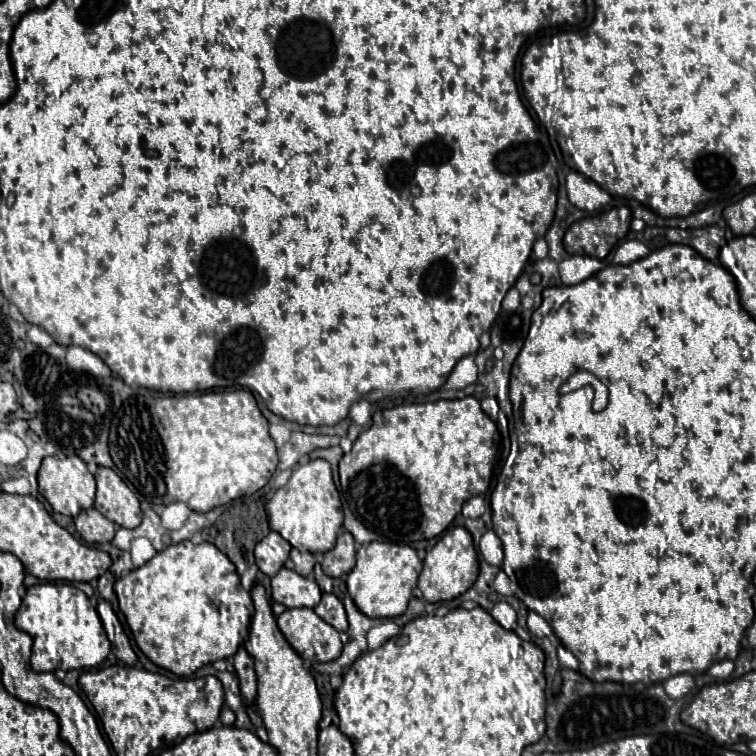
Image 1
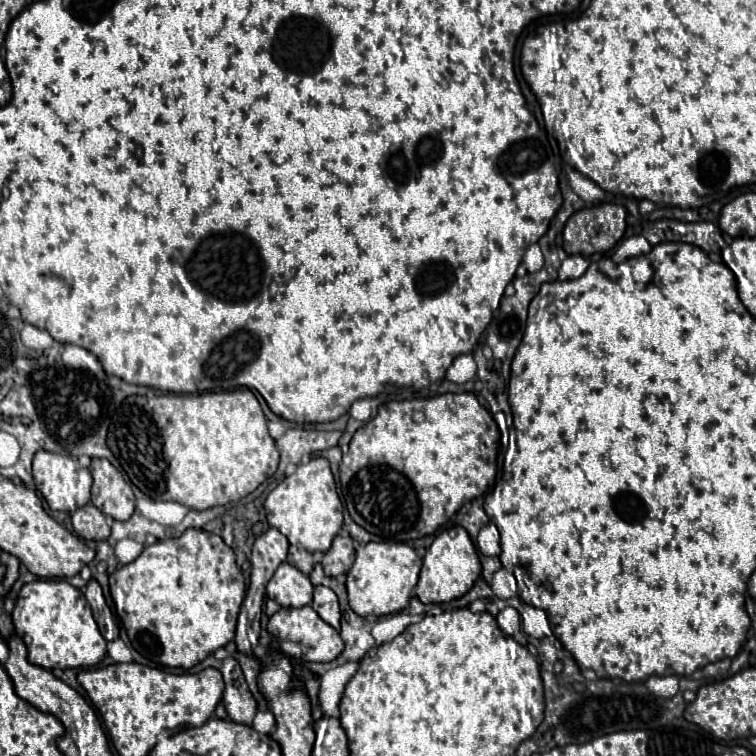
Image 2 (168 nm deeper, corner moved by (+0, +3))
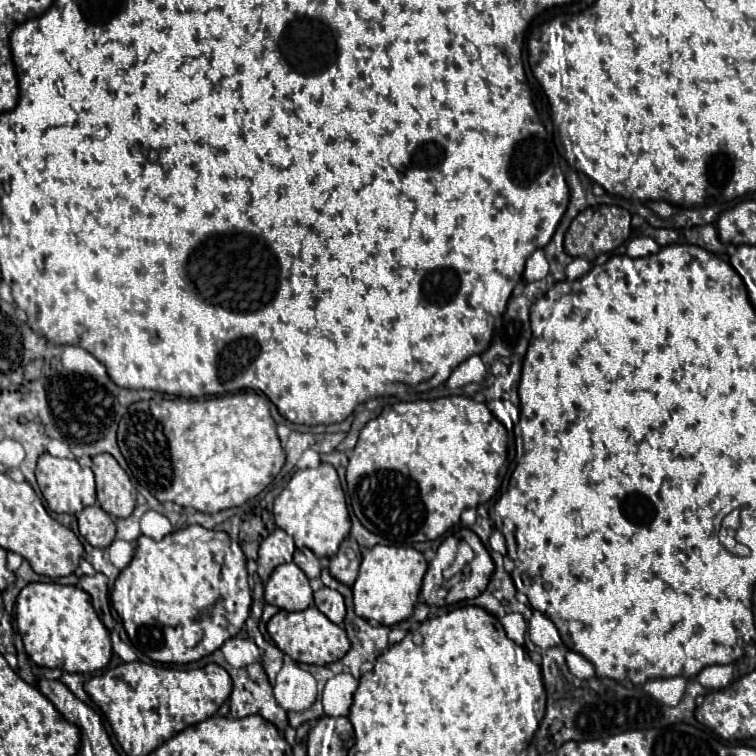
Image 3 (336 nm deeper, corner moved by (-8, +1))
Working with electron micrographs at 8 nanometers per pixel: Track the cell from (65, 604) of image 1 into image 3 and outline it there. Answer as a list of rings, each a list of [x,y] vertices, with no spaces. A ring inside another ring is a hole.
[[[28,583],[16,599],[16,631],[34,665],[92,673],[112,659],[110,631],[100,621],[86,591],[60,583]]]

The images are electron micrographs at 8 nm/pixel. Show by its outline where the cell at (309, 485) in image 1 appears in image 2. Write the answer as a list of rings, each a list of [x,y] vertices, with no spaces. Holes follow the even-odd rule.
[[[314,457],[306,465],[298,465],[296,473],[286,477],[274,491],[270,491],[264,509],[268,523],[280,533],[286,533],[290,545],[304,548],[310,553],[328,551],[332,539],[342,529],[344,510],[330,471],[330,461],[324,457]]]

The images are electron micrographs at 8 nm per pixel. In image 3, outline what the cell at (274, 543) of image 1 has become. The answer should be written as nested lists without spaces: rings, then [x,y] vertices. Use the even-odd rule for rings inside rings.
[[[274,529],[262,543],[260,543],[260,551],[258,551],[258,575],[262,581],[266,581],[270,577],[270,573],[280,565],[280,563],[288,563],[292,561],[292,553],[294,553],[294,541],[288,533],[284,533],[282,529]]]

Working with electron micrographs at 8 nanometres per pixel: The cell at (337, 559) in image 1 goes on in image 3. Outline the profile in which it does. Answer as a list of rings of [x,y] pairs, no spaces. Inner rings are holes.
[[[348,537],[342,541],[338,553],[330,559],[330,575],[336,581],[352,587],[354,579],[358,577],[360,561],[362,561],[362,555],[360,555],[358,543],[352,537]]]

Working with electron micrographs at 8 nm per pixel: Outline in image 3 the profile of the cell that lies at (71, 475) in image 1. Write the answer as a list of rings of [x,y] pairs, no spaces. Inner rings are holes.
[[[42,453],[36,465],[36,481],[46,499],[46,505],[54,513],[70,513],[78,515],[84,507],[96,503],[96,487],[94,487],[94,473],[86,471],[78,465],[76,459],[58,459],[50,453]]]

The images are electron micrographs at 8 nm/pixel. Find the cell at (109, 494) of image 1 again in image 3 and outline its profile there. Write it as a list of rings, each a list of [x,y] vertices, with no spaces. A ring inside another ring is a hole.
[[[106,453],[92,457],[92,471],[96,475],[96,491],[98,491],[100,507],[112,517],[128,517],[136,507],[136,489],[130,477],[126,475],[126,471],[118,465],[118,461],[112,455]]]

